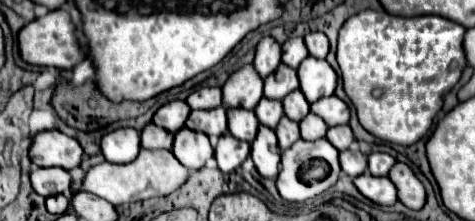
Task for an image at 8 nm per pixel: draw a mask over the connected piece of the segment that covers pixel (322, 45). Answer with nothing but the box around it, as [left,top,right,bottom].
[305,32,329,58]

